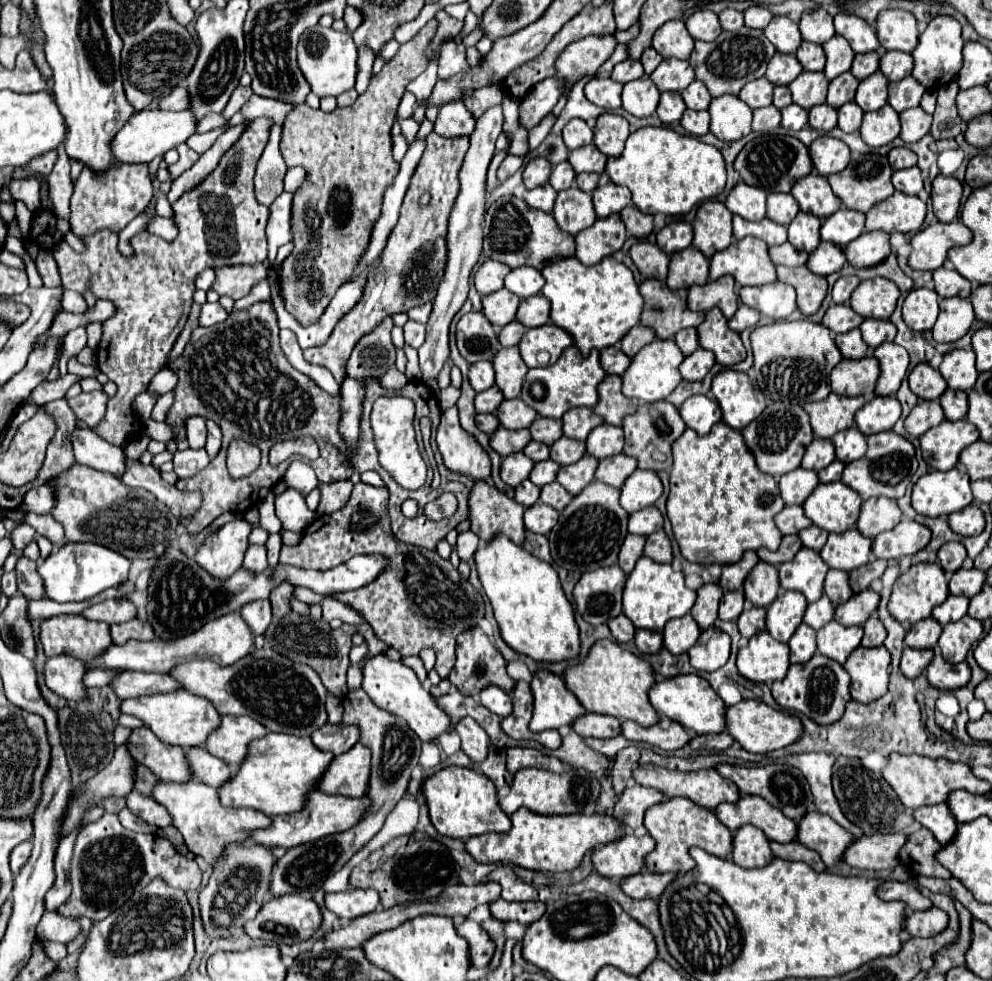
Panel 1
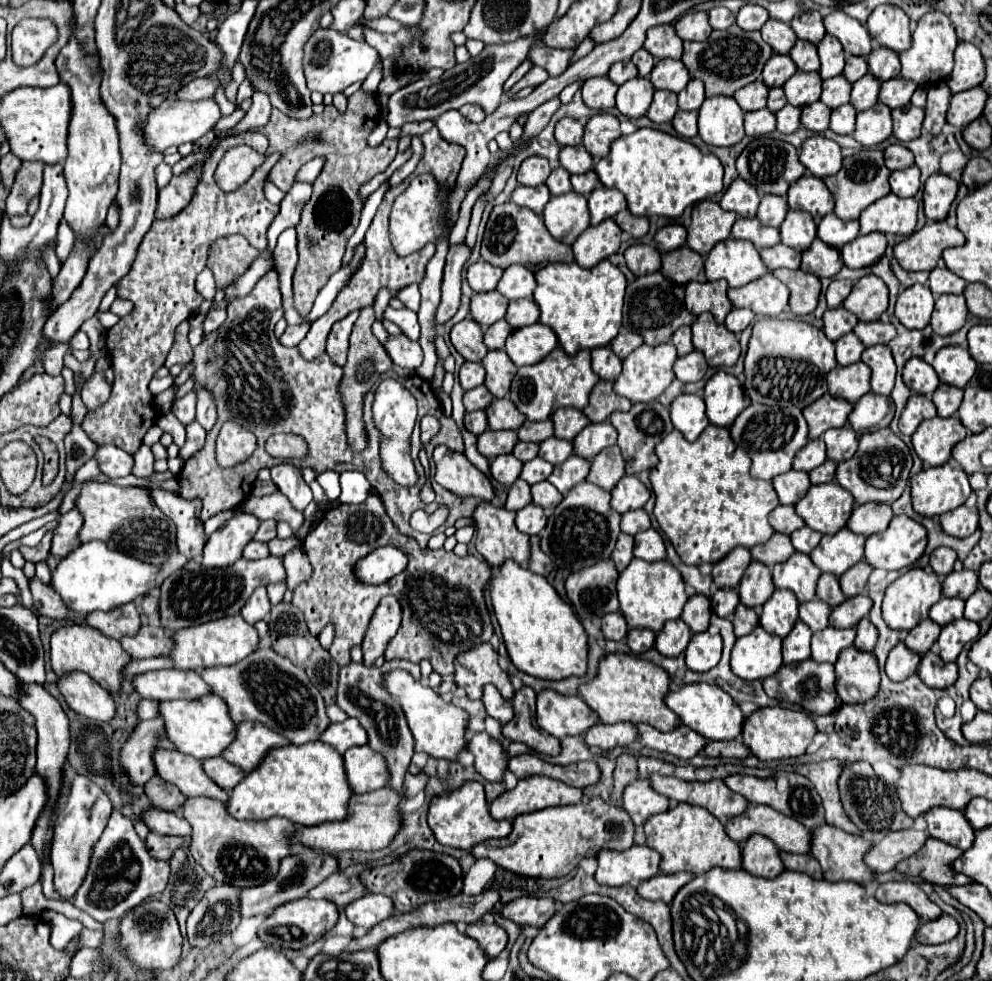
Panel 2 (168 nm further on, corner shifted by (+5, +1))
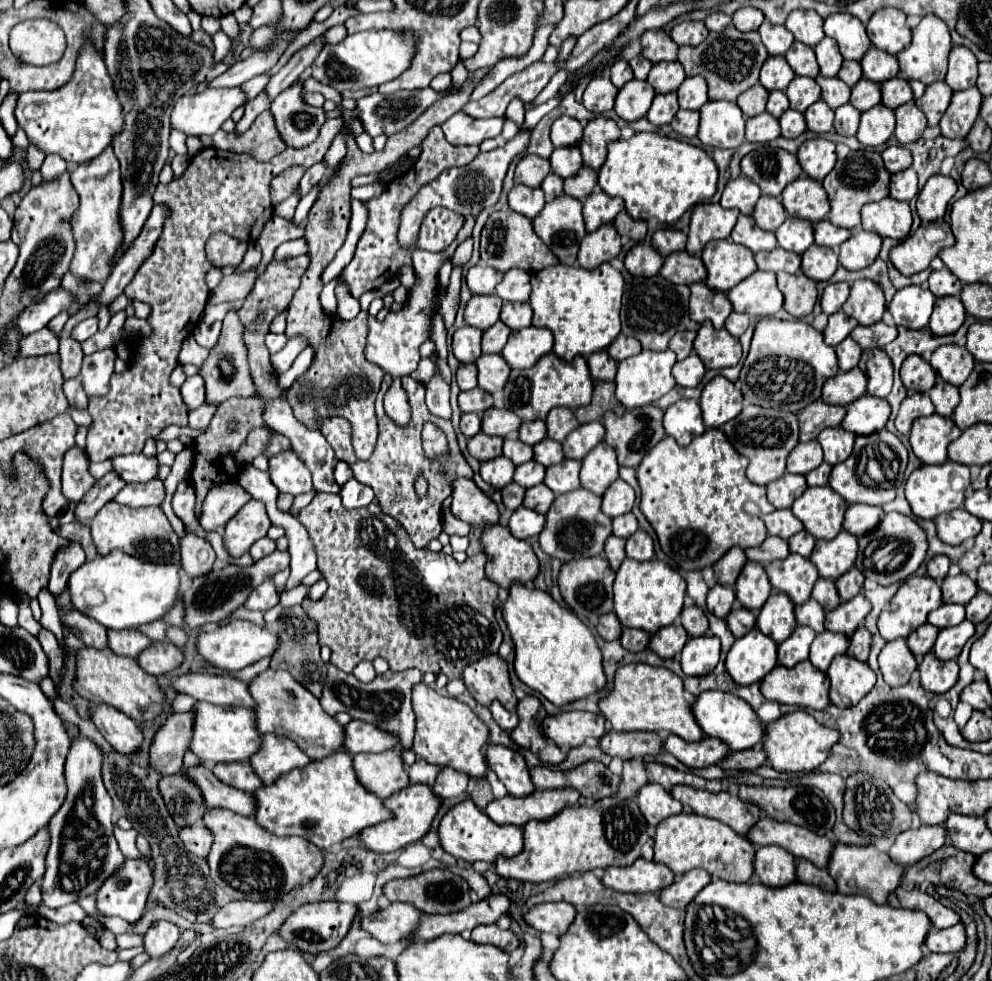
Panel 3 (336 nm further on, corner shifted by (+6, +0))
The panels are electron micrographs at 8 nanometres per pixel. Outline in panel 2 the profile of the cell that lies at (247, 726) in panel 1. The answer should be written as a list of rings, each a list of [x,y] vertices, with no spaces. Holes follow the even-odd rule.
[[[237,724],[237,740],[229,746],[229,752],[225,752],[223,758],[245,772],[253,772],[271,750],[287,744],[291,742],[285,736],[273,732],[265,724]]]

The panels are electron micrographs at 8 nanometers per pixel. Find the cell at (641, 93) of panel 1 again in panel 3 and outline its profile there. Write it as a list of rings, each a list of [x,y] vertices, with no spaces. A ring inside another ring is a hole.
[[[632,79],[618,91],[614,111],[618,113],[618,117],[622,117],[628,123],[638,121],[648,113],[654,95],[656,93],[648,81]]]

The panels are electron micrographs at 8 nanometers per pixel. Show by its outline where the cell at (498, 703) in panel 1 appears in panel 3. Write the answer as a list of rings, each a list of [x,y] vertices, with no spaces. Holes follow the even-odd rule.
[[[494,701],[494,703],[490,705],[490,711],[492,711],[496,723],[498,723],[504,731],[512,731],[512,729],[518,725],[518,715],[516,715],[516,711],[506,711],[506,709],[500,705],[500,701]]]

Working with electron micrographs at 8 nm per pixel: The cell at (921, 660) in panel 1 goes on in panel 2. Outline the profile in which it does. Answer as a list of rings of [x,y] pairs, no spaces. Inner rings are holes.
[[[899,642],[887,656],[887,664],[885,664],[885,674],[893,680],[893,682],[901,682],[905,678],[909,678],[911,674],[915,674],[917,666],[919,666],[921,656],[911,652],[903,642]]]

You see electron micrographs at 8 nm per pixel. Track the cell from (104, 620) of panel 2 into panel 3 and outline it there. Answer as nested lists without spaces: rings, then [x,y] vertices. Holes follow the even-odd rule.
[[[122,629],[122,631],[108,631],[108,647],[116,655],[136,657],[142,649],[146,649],[152,641],[140,633],[138,629]]]

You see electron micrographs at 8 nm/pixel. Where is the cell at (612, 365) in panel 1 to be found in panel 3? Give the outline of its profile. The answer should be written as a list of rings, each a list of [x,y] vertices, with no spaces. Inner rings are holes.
[[[600,351],[600,353],[592,353],[588,357],[588,367],[596,381],[614,381],[618,363],[606,351]]]

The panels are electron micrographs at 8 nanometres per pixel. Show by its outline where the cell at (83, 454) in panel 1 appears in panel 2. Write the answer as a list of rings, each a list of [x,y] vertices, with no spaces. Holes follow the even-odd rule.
[[[99,446],[95,458],[99,460],[101,472],[111,478],[129,476],[133,470],[133,456],[115,446]]]

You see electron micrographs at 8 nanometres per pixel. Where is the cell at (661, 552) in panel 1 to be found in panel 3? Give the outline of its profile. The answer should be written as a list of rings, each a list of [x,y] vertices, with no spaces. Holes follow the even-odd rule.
[[[638,529],[632,537],[628,537],[626,541],[626,555],[630,559],[636,559],[636,561],[648,561],[648,559],[654,559],[654,541],[652,537]]]

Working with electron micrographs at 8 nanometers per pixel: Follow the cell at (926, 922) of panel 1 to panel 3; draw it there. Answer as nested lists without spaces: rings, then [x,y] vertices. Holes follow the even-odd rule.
[[[952,925],[948,929],[930,929],[928,937],[926,937],[926,947],[928,951],[934,953],[950,953],[950,951],[958,951],[962,949],[966,943],[966,935],[964,935],[964,925]]]

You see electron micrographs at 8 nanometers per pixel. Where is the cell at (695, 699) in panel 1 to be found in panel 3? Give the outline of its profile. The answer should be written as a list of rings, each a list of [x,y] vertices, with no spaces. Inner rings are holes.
[[[704,691],[692,703],[692,713],[696,717],[696,723],[702,727],[702,731],[710,737],[718,737],[720,741],[724,741],[730,747],[730,751],[750,749],[752,745],[762,741],[764,729],[756,717],[756,713],[752,711],[752,707],[744,699],[740,699],[732,693]]]

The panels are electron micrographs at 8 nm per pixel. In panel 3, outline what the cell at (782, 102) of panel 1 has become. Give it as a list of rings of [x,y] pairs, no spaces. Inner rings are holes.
[[[780,91],[780,93],[770,93],[766,111],[772,113],[774,117],[780,117],[786,109],[788,109],[788,97],[786,97],[786,93],[784,93],[784,91]]]

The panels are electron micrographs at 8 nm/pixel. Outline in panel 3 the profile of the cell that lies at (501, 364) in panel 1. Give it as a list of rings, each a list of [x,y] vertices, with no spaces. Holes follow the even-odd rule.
[[[482,355],[478,359],[478,387],[494,393],[504,389],[510,377],[510,367],[502,355]]]

